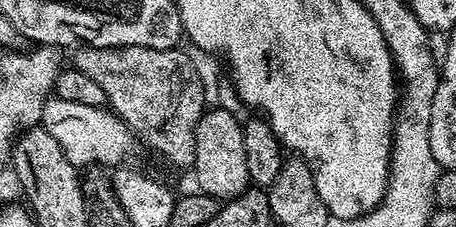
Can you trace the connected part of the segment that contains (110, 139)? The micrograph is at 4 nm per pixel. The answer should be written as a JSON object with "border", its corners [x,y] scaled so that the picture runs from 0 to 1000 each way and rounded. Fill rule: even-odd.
{"border":[[[110,427],[96,449],[101,454],[92,480],[90,555],[129,626],[132,648],[140,656],[143,687],[149,692],[149,709],[158,714],[158,722],[175,736],[182,731],[180,718],[206,718],[197,727],[211,727],[215,722],[211,714],[219,714],[252,731],[274,705],[270,696],[289,639],[285,604],[289,586],[281,551],[248,485],[217,458],[189,458],[143,427]]]}

